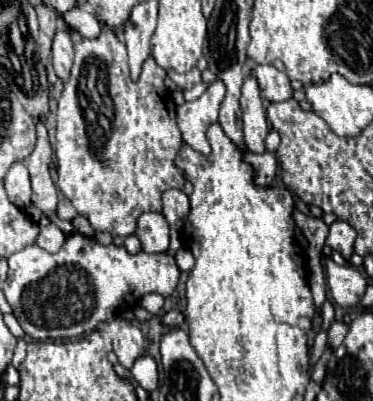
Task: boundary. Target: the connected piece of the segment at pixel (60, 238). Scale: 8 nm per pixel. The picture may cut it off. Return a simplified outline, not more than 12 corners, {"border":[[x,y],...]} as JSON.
{"border":[[48,223],[40,229],[36,245],[56,253],[66,235]]}

